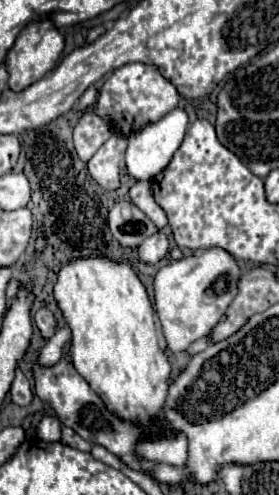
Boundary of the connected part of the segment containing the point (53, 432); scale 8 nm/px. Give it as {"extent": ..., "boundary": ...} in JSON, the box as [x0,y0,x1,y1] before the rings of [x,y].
{"extent":[38,416,60,442],"boundary":[[[44,416],[38,426],[38,438],[46,442],[58,442],[60,440],[60,422],[52,416]]]}

